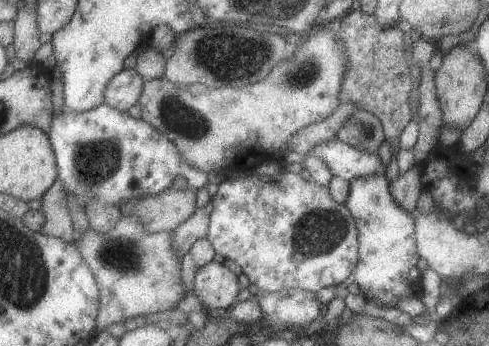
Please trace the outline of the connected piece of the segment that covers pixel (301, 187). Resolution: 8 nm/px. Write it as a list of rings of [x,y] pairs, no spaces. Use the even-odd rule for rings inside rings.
[[[283,168],[279,175],[274,177],[257,175],[254,172],[247,173],[246,176],[240,178],[228,178],[219,188],[219,192],[214,196],[214,214],[212,217],[212,226],[210,229],[209,238],[213,242],[215,249],[221,259],[232,259],[235,263],[242,267],[242,271],[250,278],[252,284],[256,285],[259,290],[267,293],[279,293],[285,290],[303,290],[307,293],[317,293],[322,288],[328,286],[337,287],[339,284],[349,279],[354,274],[357,268],[359,258],[359,239],[357,222],[354,216],[351,216],[349,208],[344,204],[335,202],[333,196],[330,194],[329,186],[324,188],[315,182],[312,178],[307,180],[301,174],[294,174],[293,172]]]

